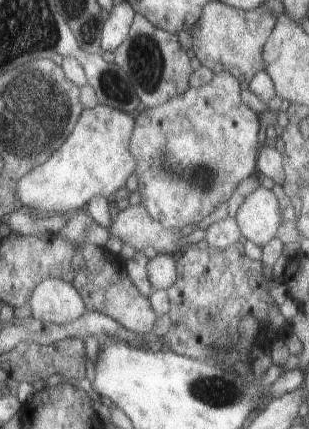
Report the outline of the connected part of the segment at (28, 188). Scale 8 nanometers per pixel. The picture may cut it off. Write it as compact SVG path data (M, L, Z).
M105 103L87 109L69 141L45 161L45 165L39 165L17 183L17 197L31 213L41 215L83 211L101 195L113 199L113 195L125 189L127 181L137 175L139 161L133 153L135 129L137 117L133 117L133 113Z

